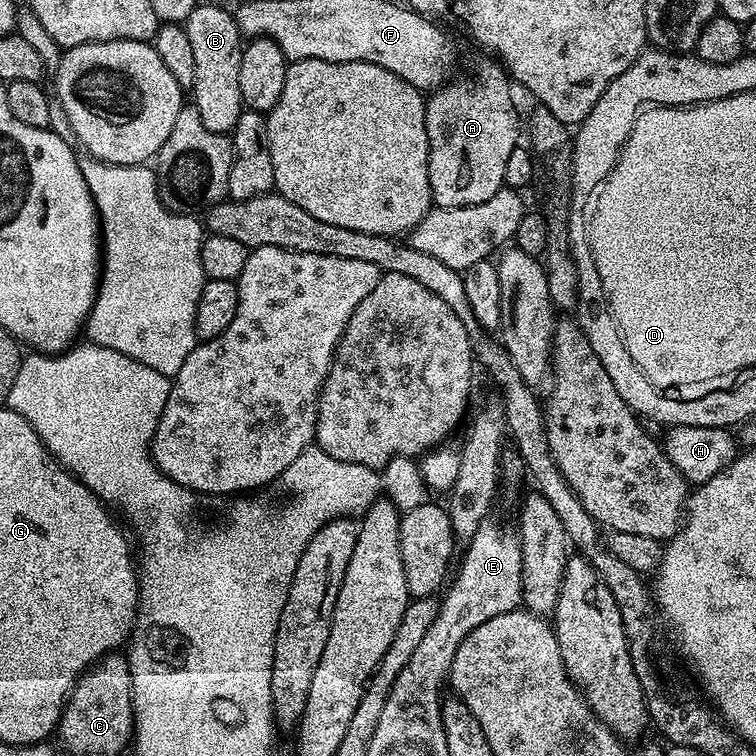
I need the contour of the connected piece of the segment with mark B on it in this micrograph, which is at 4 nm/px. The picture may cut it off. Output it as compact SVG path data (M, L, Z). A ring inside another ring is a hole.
M197 3L196 9L183 21L190 50L194 53L194 82L190 96L194 107L202 114L206 130L231 133L244 108L242 90L238 90L238 66L242 66L242 33L237 17L216 4Z

